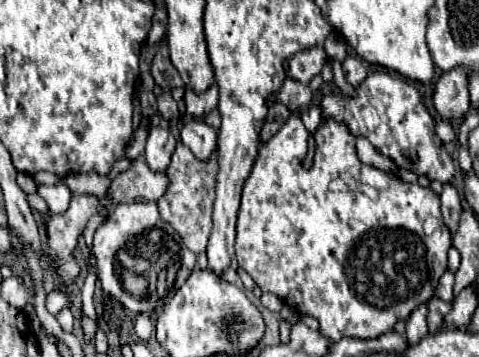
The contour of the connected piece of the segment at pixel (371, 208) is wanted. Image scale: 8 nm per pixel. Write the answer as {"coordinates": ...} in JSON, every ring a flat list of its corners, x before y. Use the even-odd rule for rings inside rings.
{"coordinates":[[321,119,317,131,315,131,315,161,311,169,299,169,299,171,289,171,289,167,277,167,277,155,275,155,275,139,271,137,263,147,259,149,257,161,253,165,253,171,249,175,249,181,245,181,243,187,243,199,241,199,241,209,237,217,237,239,235,239,235,255,239,265,255,279,255,283,261,287,261,291,269,291,277,295,281,301,287,305,295,307,301,315,311,315,319,321,319,331,325,335,329,341,339,341,343,337,355,337,355,339,375,339,383,333,393,331,391,321,389,321,389,309,401,319,407,321,409,315,421,305,427,303,439,283,439,277,447,269,447,251,451,247,451,233,441,221,441,211,439,211,439,195,435,195,429,187,421,187,417,183,405,183,399,177,387,175,381,169,375,169,371,165,363,165,355,153,355,137,349,131,349,127,341,127,341,123,333,123,333,119],[427,217,435,217,441,221,441,229,435,229,431,235,423,233,423,223]]}

